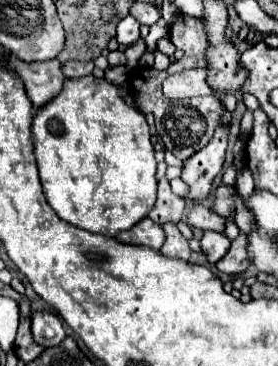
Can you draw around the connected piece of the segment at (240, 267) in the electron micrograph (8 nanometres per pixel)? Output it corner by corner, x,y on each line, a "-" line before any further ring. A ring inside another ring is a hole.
241,233
239,237
235,237
231,241
231,247
227,251
227,255
223,259
219,259
219,263
215,265
221,273
227,275
235,275
235,273
243,273
247,271
247,267
251,265
251,259
247,255
247,237

